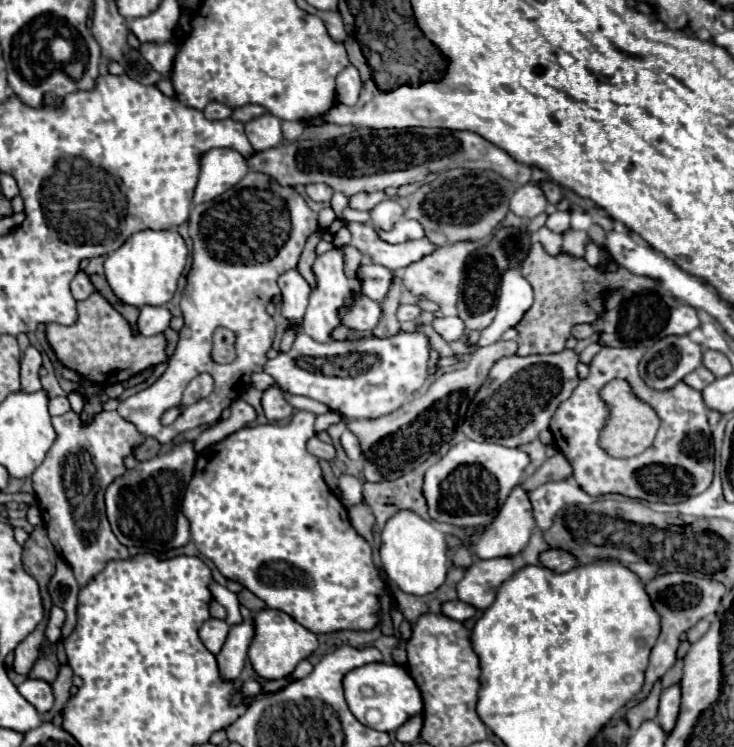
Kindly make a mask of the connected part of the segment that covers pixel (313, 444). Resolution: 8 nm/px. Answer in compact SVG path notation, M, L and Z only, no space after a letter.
M318 437L308 439L308 451L310 451L314 457L318 457L318 459L326 459L326 461L334 459L334 455L336 455L334 447L332 447L330 443L322 443Z

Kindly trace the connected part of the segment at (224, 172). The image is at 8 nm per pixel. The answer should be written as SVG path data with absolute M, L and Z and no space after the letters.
M232 149L206 151L200 159L200 177L194 191L194 205L212 201L232 189L248 173L246 159Z

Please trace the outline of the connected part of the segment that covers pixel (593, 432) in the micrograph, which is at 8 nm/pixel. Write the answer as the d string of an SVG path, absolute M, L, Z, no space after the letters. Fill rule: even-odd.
M602 347L590 363L588 377L582 379L570 399L556 409L550 431L556 447L572 465L572 477L588 495L602 497L608 493L620 493L650 503L682 503L684 499L702 493L712 483L714 445L706 419L708 411L700 391L682 381L668 391L652 391L652 387L640 379L640 357L640 347ZM616 377L630 381L632 389L640 393L640 399L644 399L660 417L660 429L654 443L634 459L610 459L598 447L598 433L602 429L602 421L606 419L606 409L600 403L598 391Z

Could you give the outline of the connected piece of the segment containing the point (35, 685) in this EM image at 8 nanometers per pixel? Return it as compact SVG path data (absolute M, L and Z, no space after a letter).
M26 679L24 683L18 685L18 691L30 705L36 707L38 713L46 713L54 705L52 687L42 679Z

